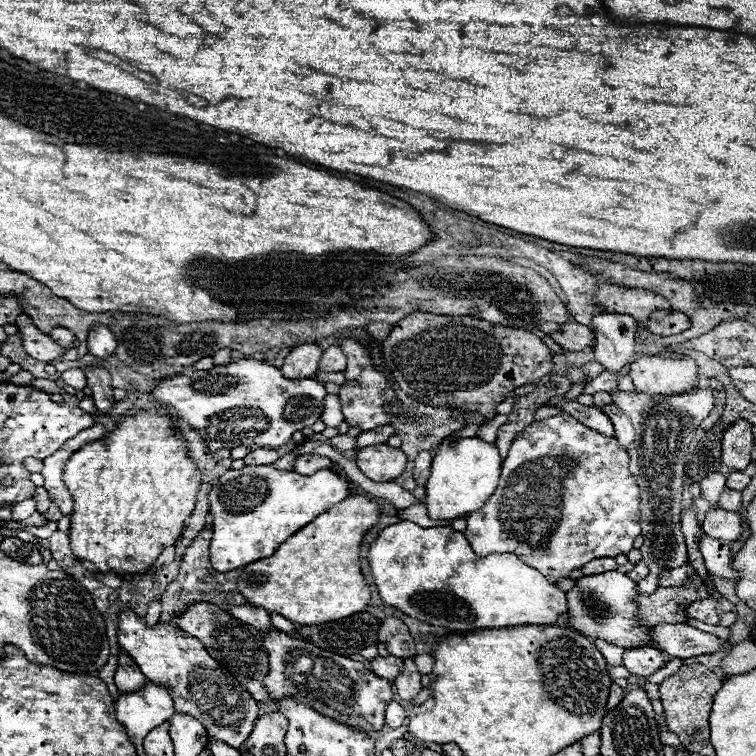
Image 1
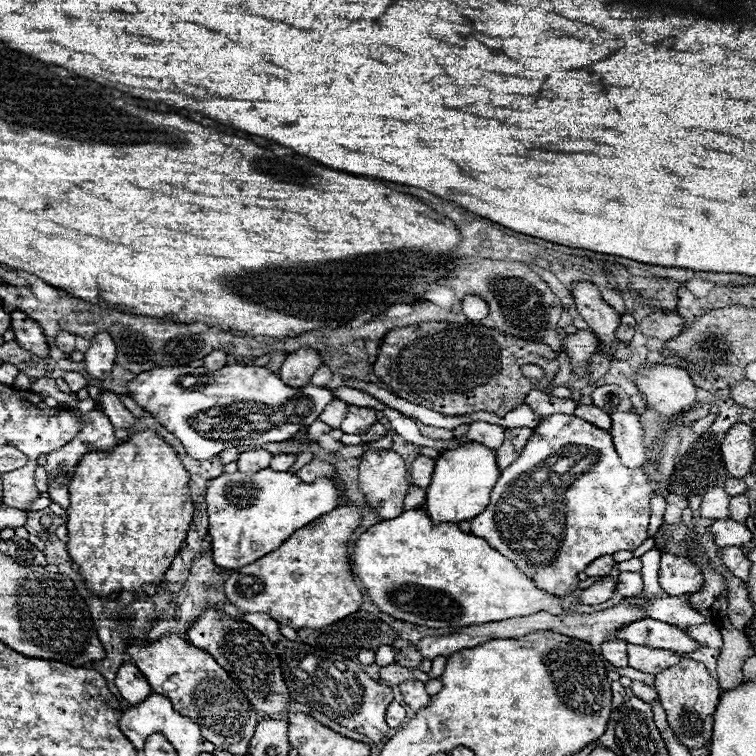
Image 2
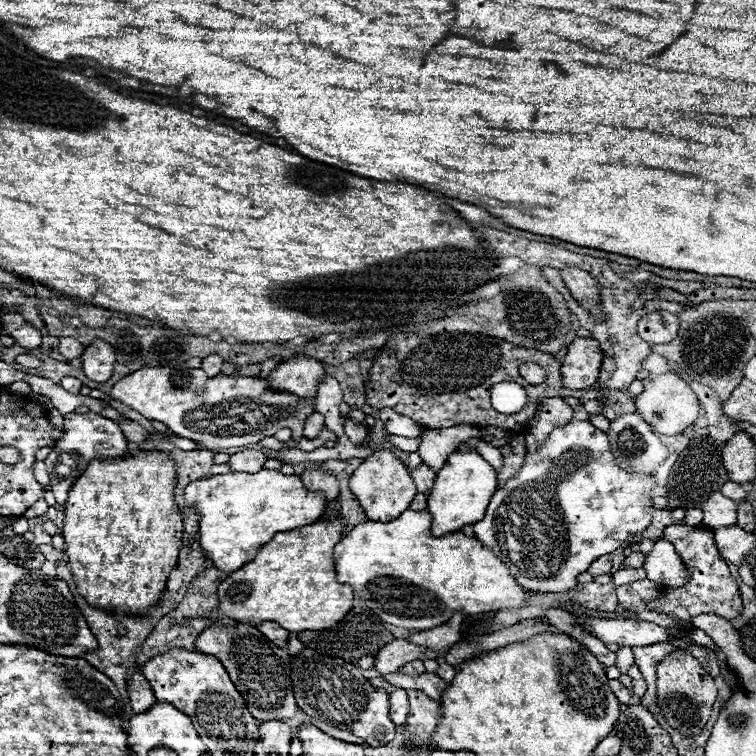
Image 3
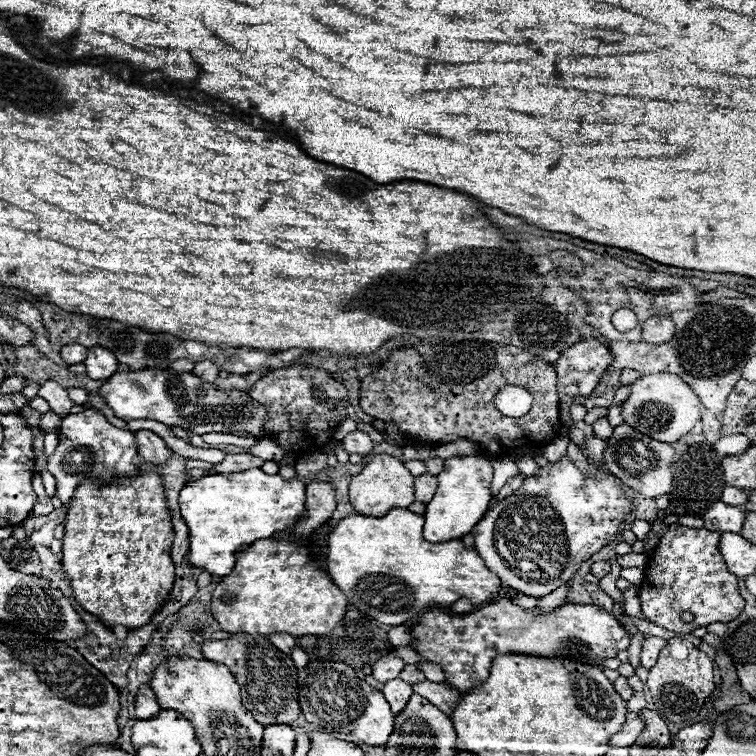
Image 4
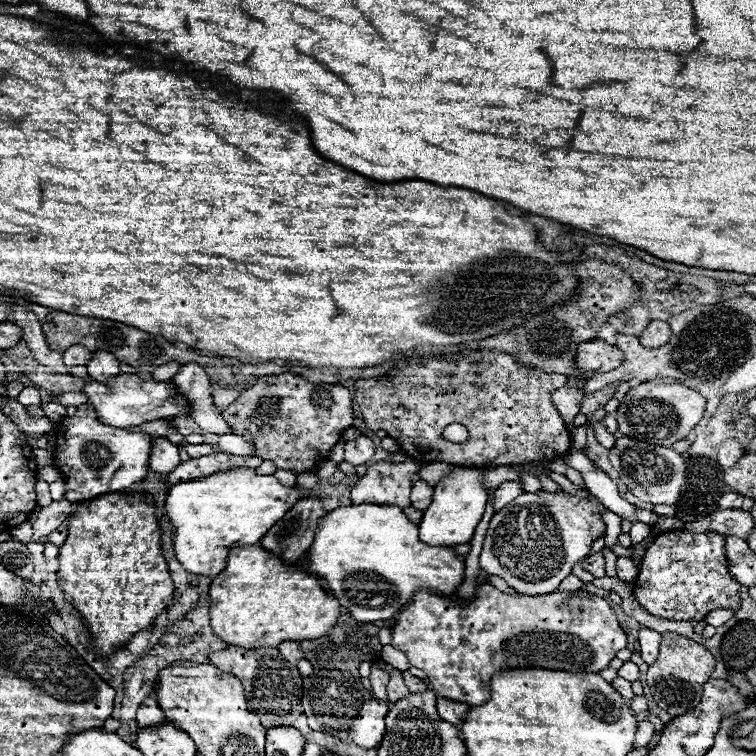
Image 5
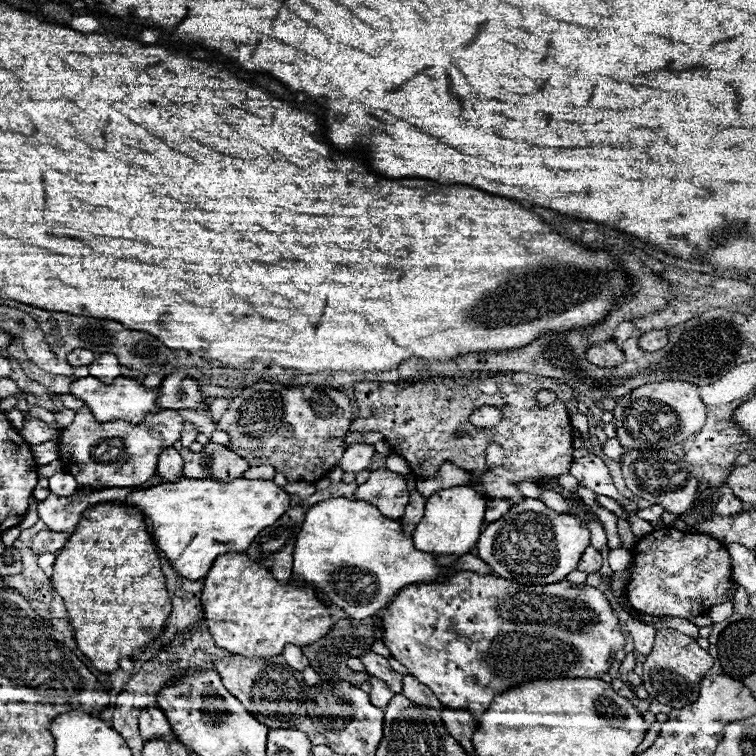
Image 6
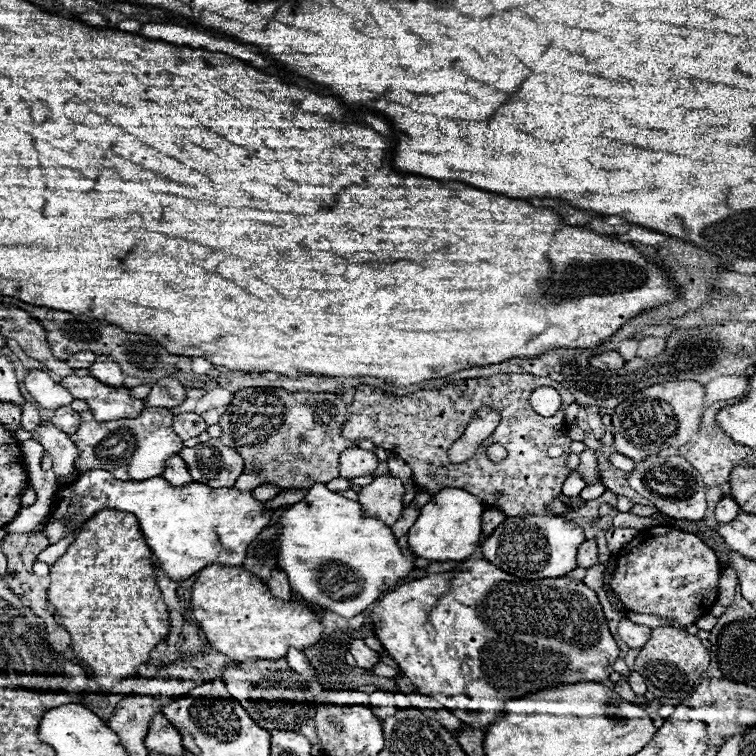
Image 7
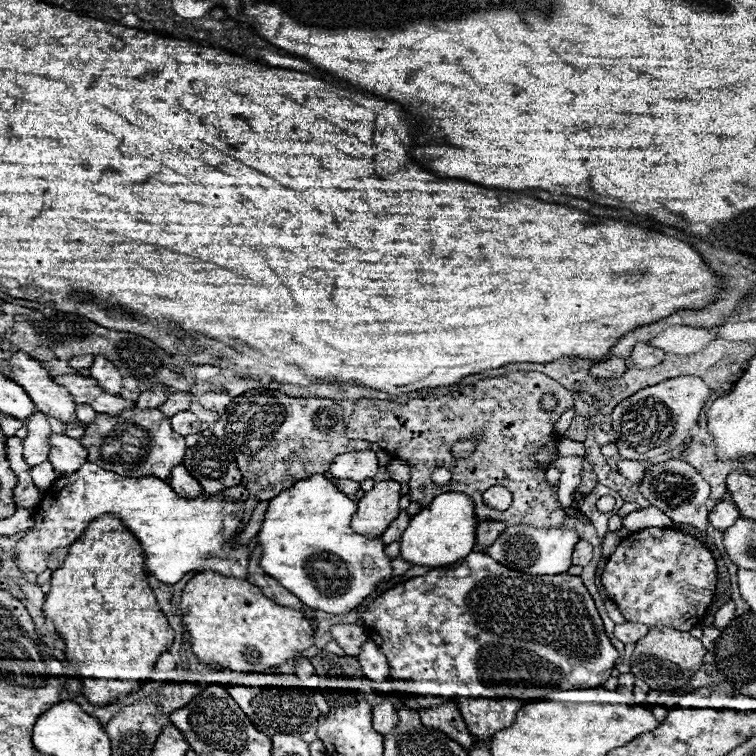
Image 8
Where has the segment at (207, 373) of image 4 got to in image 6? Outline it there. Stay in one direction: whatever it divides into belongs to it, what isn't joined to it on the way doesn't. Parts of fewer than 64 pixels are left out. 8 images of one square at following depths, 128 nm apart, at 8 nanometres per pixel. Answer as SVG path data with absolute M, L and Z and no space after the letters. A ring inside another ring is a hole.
M182 372L166 376L158 390L160 390L160 394L158 394L156 402L160 408L202 410L204 396L202 396L198 382Z

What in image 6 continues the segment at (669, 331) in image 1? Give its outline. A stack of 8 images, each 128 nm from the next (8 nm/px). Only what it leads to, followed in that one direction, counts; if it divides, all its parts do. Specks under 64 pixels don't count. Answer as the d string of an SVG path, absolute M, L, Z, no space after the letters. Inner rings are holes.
M650 330L640 336L638 344L646 352L656 352L656 350L664 348L666 342L668 342L668 330Z

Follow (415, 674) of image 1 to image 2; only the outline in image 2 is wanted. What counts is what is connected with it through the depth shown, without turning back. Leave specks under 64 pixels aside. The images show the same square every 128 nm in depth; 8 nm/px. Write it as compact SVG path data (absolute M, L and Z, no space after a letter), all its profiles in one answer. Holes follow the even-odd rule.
M408 680L406 684L400 684L400 692L404 696L404 702L412 708L412 710L422 710L430 704L430 696L424 688L422 682L416 682L416 680Z

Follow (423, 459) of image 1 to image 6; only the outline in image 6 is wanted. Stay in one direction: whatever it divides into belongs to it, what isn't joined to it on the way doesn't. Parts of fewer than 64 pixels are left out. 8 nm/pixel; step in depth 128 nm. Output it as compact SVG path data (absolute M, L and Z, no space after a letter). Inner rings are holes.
M416 490L410 492L410 502L406 506L404 516L400 518L400 524L418 524L424 516L424 504L426 504L426 500Z

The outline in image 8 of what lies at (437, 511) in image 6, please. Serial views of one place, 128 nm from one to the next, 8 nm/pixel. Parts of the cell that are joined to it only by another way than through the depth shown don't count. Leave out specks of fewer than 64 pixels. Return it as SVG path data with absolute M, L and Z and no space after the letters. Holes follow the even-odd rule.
M458 492L442 494L432 500L428 508L422 508L416 516L412 516L408 528L400 538L400 558L418 564L418 566L446 566L466 558L474 548L474 508L466 496Z

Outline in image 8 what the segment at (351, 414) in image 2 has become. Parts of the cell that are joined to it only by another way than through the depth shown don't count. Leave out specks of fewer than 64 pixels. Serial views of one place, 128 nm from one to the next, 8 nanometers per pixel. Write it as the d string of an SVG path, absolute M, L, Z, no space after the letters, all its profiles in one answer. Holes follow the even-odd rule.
M358 450L358 452L346 452L334 458L330 466L330 474L334 478L346 478L354 482L364 482L368 478L374 478L378 472L378 458L372 450Z

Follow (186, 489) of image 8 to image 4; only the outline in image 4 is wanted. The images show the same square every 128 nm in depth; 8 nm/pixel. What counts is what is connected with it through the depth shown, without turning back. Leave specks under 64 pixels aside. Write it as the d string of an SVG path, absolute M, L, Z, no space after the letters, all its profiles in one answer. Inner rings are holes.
M138 430L136 444L138 444L138 454L144 462L158 466L158 464L168 462L172 456L172 450L166 446L166 442L150 430Z

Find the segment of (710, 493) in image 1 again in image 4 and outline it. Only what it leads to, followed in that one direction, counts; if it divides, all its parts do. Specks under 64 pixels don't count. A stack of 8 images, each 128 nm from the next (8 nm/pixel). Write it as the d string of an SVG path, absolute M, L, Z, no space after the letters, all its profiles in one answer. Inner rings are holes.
M714 502L710 510L704 514L704 528L712 532L734 532L740 534L744 526L746 512L738 506L728 506L722 502Z

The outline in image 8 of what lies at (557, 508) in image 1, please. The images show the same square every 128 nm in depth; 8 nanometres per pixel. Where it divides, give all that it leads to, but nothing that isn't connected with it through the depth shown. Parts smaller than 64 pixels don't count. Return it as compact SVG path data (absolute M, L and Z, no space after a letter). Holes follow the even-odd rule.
M514 526L506 528L502 536L488 548L488 554L500 562L502 566L526 574L564 574L572 562L572 550L578 542L578 534L570 528L530 528L530 526Z

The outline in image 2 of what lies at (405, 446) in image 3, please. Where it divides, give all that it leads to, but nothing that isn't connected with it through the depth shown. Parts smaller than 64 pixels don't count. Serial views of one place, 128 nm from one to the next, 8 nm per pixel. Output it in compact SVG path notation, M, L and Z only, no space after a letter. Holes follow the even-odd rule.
M417 420L414 421L418 424L419 430L424 437L428 437L432 439L453 439L454 438L454 434L452 430L426 426L421 422L418 422Z

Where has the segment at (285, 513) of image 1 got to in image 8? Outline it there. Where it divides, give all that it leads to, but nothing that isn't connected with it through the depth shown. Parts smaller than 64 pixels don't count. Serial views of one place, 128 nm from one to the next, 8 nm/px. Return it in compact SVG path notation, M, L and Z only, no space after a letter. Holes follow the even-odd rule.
M94 462L82 464L72 476L60 476L44 492L42 502L34 508L34 526L16 542L14 564L20 574L40 574L48 570L48 556L58 548L72 546L88 524L102 514L114 514L122 520L124 528L130 530L144 548L146 570L166 584L180 582L184 574L192 570L214 570L240 580L248 576L248 550L230 546L244 514L244 502L230 502L218 496L186 500L180 498L168 482L156 476L126 480Z

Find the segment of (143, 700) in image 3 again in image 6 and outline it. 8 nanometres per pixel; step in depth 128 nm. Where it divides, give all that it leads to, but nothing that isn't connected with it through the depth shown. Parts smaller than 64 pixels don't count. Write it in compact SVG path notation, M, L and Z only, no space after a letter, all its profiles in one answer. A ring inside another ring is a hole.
M150 704L146 706L146 710L140 716L140 734L144 740L176 740L166 716L162 714L162 710L158 708L158 704Z

